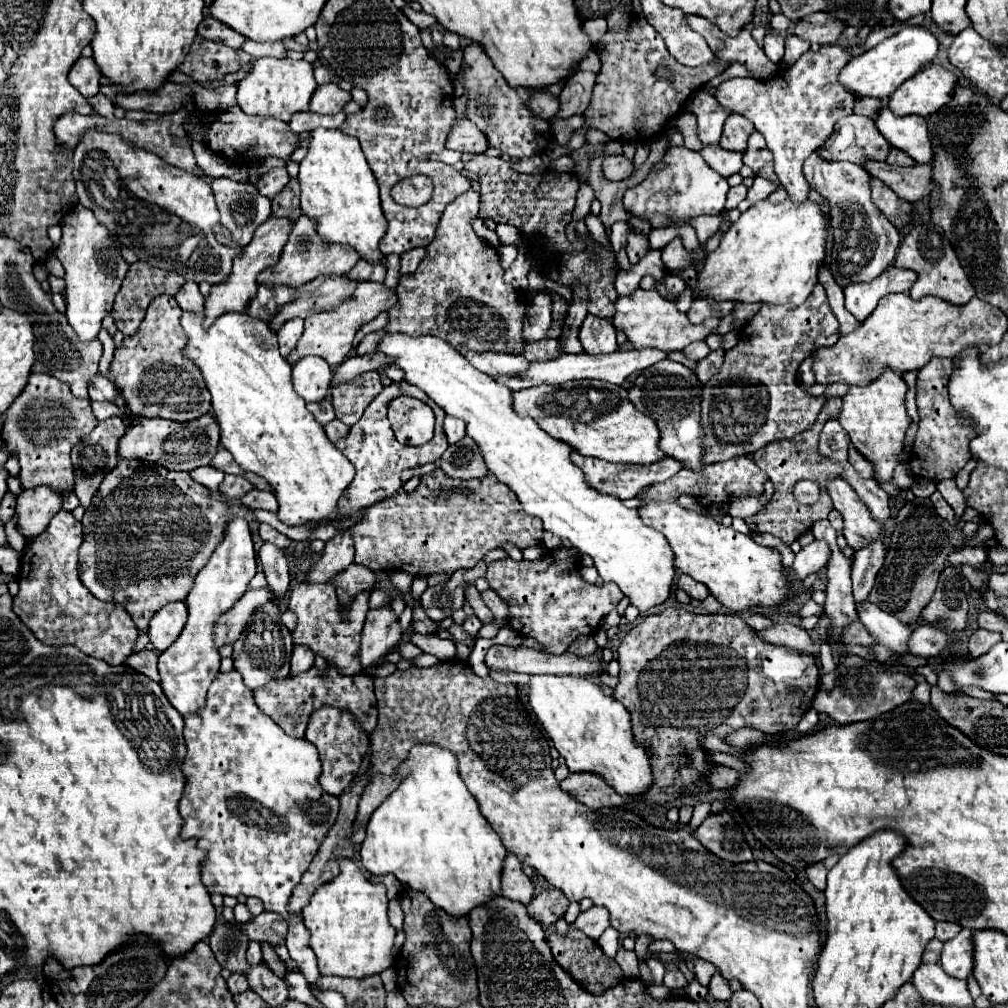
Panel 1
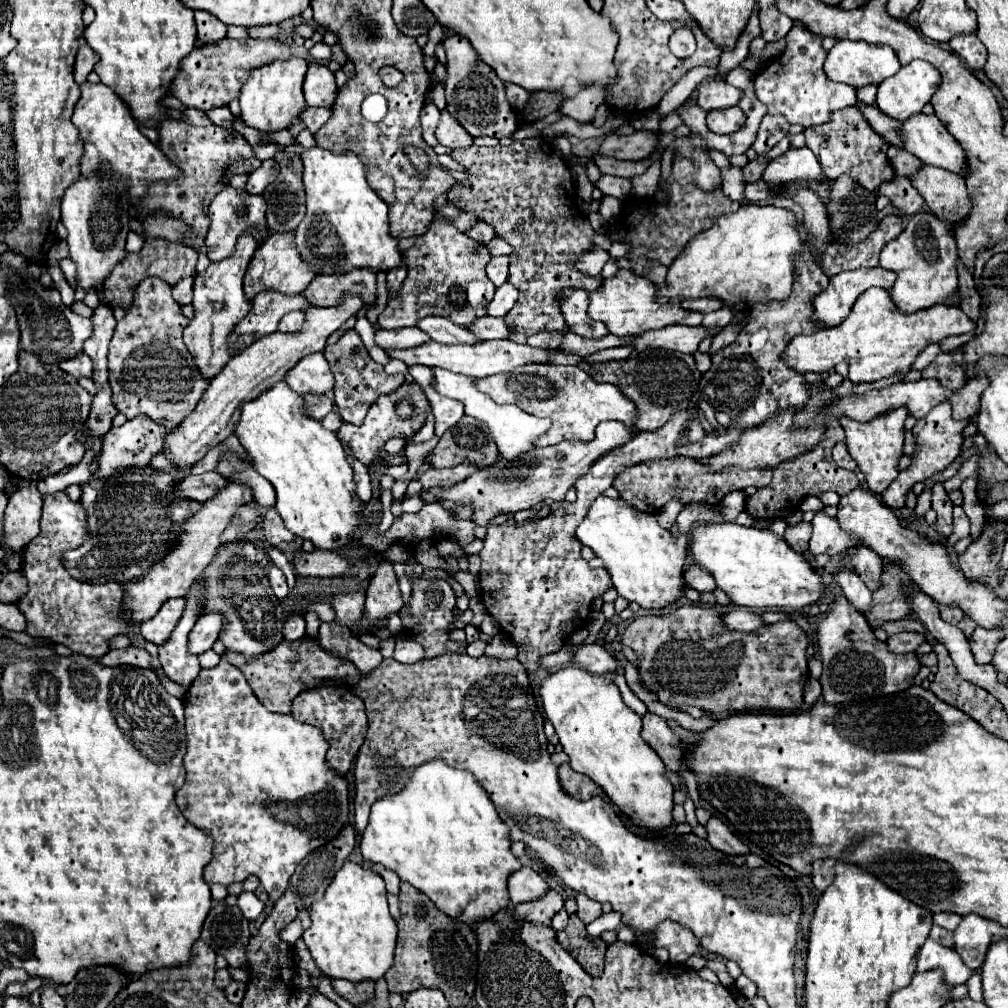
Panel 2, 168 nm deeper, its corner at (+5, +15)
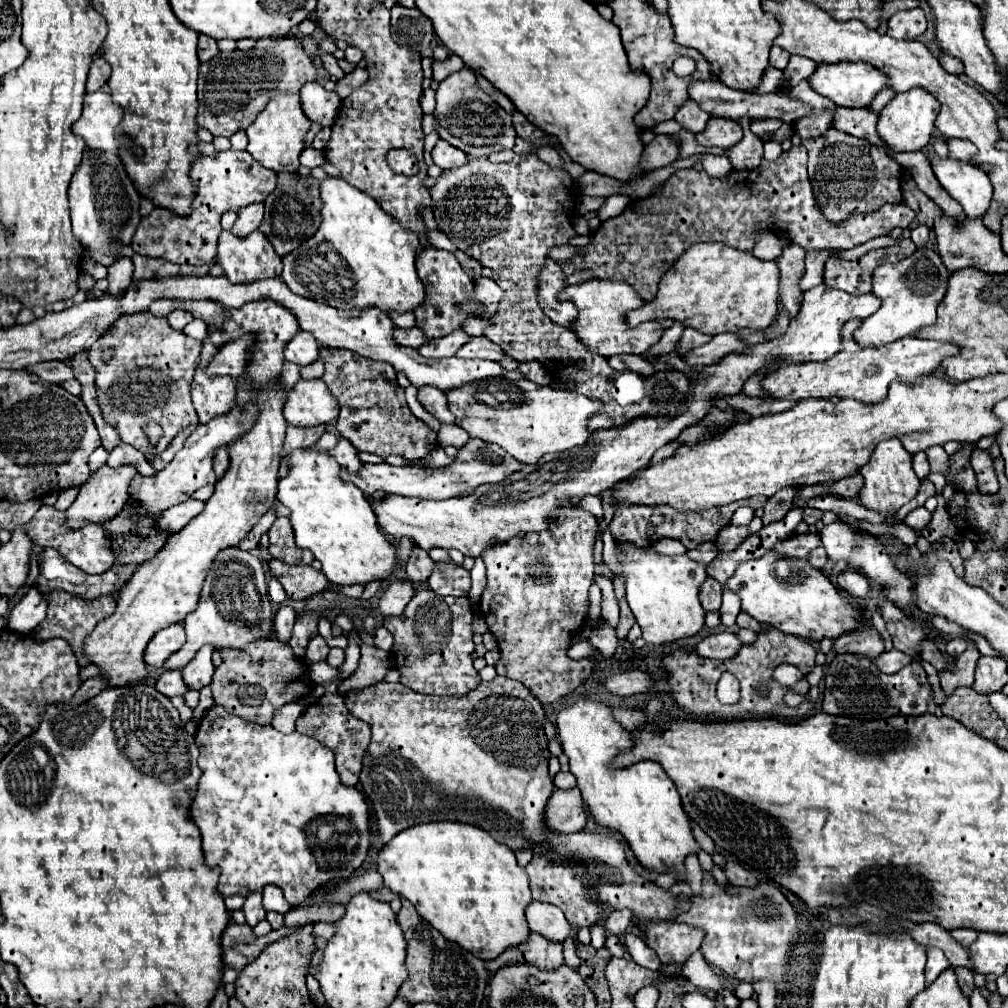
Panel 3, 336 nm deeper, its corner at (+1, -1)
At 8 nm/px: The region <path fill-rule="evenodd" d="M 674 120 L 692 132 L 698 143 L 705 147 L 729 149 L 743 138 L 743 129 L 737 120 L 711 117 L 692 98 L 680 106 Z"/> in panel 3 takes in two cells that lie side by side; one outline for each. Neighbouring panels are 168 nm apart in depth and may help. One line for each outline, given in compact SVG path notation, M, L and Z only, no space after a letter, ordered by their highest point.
M692 98L686 100L674 116L674 120L677 120L694 135L704 131L704 127L706 127L706 123L710 118L711 116L704 112Z
M711 117L704 127L704 131L695 134L696 140L705 147L731 148L743 138L741 125L722 117Z

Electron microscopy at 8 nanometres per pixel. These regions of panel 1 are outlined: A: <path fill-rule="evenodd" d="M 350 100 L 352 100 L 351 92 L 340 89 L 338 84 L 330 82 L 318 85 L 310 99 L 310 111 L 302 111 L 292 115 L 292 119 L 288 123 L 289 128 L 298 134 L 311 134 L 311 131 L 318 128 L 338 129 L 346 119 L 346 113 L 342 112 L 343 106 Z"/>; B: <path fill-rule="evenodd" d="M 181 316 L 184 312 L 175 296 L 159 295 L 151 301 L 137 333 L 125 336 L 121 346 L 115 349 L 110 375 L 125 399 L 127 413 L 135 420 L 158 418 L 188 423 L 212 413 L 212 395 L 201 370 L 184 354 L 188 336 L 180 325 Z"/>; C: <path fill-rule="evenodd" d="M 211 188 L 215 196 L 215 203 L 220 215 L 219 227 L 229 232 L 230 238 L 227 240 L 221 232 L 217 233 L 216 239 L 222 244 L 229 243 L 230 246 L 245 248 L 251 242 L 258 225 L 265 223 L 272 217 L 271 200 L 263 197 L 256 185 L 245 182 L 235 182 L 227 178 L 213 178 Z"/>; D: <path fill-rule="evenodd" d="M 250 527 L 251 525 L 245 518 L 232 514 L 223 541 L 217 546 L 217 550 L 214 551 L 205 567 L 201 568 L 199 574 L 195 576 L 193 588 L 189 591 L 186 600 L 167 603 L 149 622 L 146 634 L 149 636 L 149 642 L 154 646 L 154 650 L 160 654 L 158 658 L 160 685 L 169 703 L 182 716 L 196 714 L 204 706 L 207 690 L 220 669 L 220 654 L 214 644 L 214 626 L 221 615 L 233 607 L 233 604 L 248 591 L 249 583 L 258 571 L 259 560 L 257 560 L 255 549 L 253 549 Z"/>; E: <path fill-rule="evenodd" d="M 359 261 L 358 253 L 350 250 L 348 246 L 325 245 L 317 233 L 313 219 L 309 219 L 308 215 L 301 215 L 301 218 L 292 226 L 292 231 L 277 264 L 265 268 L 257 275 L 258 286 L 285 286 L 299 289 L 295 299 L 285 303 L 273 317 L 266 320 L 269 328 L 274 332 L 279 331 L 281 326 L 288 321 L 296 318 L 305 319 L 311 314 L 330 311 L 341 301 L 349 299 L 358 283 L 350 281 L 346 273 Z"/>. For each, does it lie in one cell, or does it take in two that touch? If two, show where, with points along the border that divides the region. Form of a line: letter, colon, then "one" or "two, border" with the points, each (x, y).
A: two, border (310, 111), (319, 114), (341, 112)
B: one
C: one
D: two, border (184, 601), (187, 609), (184, 627), (160, 654)
E: two, border (345, 275), (314, 278), (305, 283), (300, 289)

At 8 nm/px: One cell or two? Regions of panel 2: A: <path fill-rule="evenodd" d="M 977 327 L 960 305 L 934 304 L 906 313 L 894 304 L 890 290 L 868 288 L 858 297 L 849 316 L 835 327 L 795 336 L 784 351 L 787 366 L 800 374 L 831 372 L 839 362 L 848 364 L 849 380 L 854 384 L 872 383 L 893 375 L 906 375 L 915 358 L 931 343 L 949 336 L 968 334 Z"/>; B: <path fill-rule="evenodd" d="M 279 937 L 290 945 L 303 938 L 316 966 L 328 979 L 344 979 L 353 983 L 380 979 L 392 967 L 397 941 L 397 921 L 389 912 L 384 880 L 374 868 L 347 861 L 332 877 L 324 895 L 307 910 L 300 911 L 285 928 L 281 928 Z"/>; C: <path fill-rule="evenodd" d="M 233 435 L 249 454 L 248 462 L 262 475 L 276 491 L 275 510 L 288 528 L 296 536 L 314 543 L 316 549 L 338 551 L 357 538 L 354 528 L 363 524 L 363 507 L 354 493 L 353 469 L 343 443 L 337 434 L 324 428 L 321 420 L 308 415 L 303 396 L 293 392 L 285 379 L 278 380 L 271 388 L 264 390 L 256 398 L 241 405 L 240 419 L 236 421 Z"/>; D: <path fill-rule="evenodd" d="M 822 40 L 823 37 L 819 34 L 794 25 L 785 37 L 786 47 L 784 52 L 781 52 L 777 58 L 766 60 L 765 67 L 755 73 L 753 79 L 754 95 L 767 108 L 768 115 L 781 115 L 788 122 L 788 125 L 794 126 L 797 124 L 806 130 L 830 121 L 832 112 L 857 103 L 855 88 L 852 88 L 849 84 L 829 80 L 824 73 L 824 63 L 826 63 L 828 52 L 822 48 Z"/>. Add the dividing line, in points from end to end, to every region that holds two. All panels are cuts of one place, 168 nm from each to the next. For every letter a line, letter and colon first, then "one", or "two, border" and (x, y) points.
A: one
B: two, border (308, 909), (310, 922), (301, 937)
C: one
D: one

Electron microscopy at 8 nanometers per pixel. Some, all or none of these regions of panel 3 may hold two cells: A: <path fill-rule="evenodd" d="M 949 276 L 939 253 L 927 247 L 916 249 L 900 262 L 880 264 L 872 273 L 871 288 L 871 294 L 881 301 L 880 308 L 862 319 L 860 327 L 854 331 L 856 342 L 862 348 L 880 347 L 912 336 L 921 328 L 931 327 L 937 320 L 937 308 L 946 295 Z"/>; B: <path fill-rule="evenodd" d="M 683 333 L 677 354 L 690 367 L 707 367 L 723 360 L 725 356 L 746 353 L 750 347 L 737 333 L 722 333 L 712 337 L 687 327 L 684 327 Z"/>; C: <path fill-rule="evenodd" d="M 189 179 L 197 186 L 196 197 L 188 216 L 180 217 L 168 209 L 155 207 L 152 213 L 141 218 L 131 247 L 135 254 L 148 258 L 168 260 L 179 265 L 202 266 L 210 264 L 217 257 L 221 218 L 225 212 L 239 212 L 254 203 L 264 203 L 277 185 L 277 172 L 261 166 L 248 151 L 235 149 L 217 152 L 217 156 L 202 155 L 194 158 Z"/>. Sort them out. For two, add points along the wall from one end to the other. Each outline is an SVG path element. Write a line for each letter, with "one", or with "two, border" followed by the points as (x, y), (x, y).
A: one
B: two, border (713, 337), (700, 346), (694, 347), (682, 358)
C: one

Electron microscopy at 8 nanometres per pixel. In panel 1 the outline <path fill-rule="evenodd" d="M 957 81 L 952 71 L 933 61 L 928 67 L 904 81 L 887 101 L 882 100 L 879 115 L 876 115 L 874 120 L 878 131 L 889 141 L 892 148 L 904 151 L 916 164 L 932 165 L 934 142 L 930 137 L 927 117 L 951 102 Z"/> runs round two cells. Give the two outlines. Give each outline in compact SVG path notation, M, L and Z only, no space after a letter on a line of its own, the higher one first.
M933 61L928 67L904 81L887 100L898 117L917 115L924 118L951 102L957 77Z
M882 100L874 123L892 148L904 151L916 164L932 165L934 142L930 137L927 118L917 115L893 115L887 101Z

